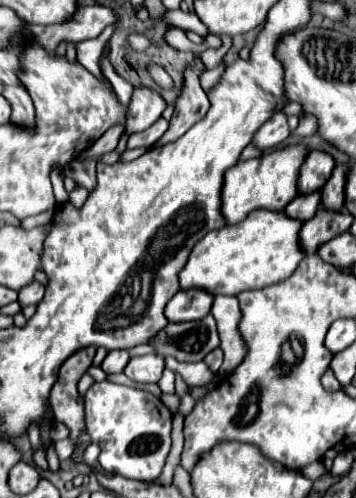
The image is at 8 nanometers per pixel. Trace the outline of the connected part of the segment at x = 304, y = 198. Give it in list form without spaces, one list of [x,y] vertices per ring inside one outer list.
[[[319,190],[313,192],[313,194],[299,194],[293,202],[289,202],[289,206],[285,208],[285,212],[291,216],[291,218],[297,218],[297,220],[309,220],[317,208],[321,204],[321,194]]]

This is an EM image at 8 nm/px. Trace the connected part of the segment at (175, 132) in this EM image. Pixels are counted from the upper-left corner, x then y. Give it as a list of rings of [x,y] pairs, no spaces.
[[[195,56],[195,60],[183,72],[183,88],[175,102],[177,114],[173,114],[173,118],[169,122],[169,130],[149,150],[169,143],[169,140],[177,140],[195,122],[199,122],[207,114],[209,100],[207,100],[207,94],[199,86],[199,76],[203,70],[205,70],[205,64]]]

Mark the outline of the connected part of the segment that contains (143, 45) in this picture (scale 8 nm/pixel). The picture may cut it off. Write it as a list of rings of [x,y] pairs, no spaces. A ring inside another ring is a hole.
[[[136,32],[129,34],[128,42],[131,49],[135,50],[135,52],[143,51],[150,45],[150,41],[145,36]]]

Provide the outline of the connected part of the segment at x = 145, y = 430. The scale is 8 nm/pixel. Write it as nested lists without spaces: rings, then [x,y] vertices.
[[[107,380],[95,382],[85,392],[85,414],[87,434],[101,448],[99,464],[105,472],[145,482],[161,476],[171,450],[171,412],[157,396]]]

